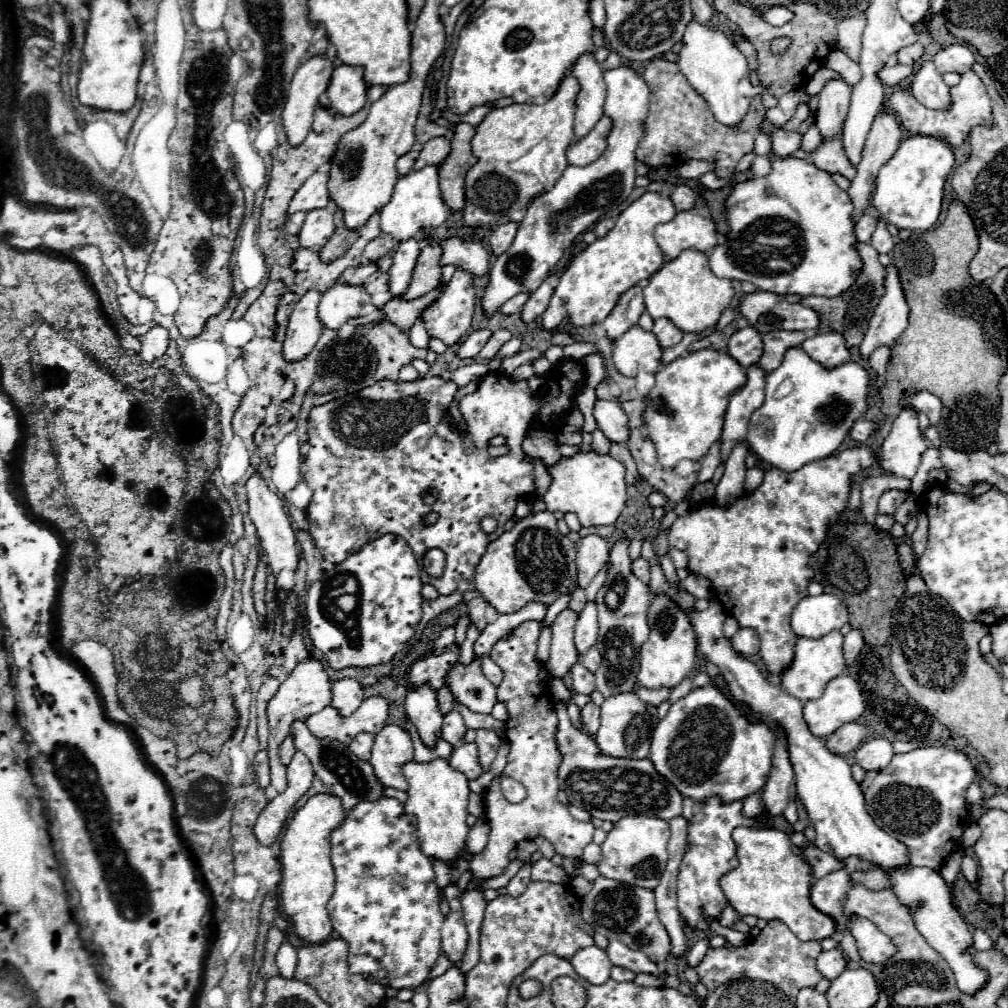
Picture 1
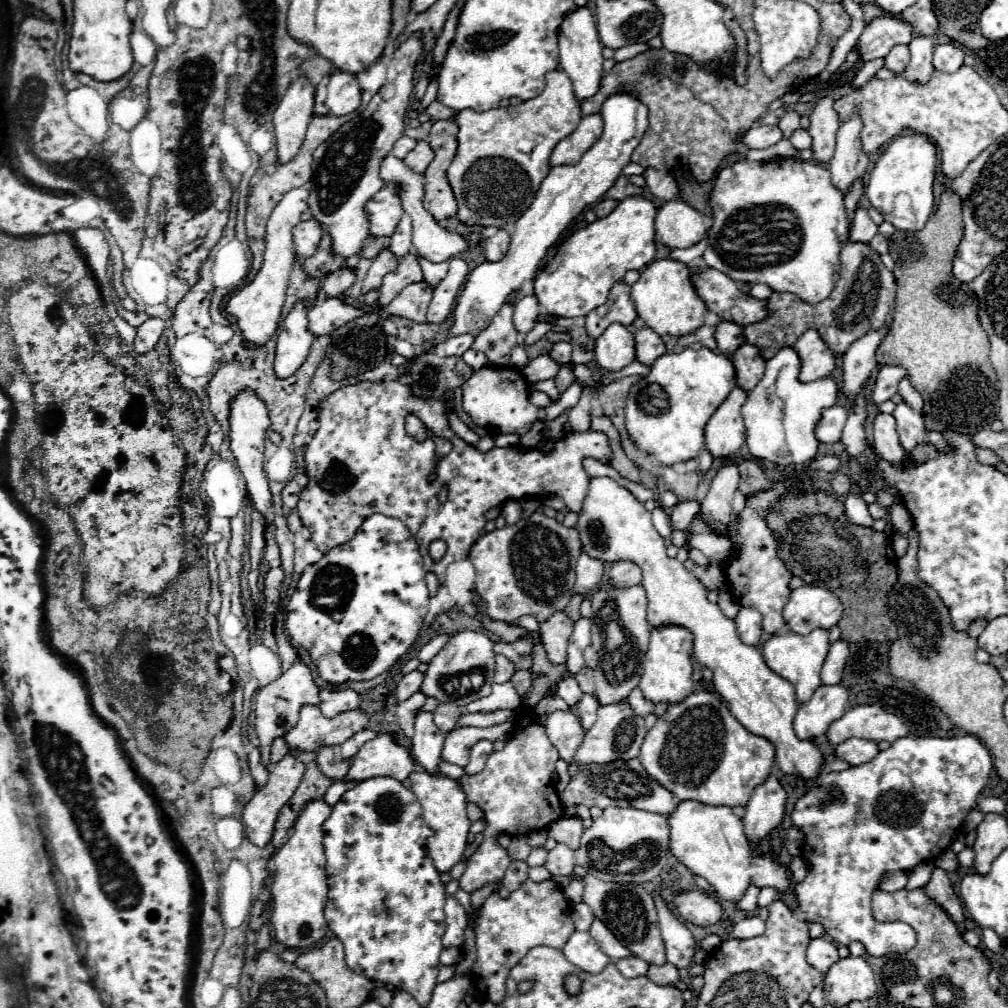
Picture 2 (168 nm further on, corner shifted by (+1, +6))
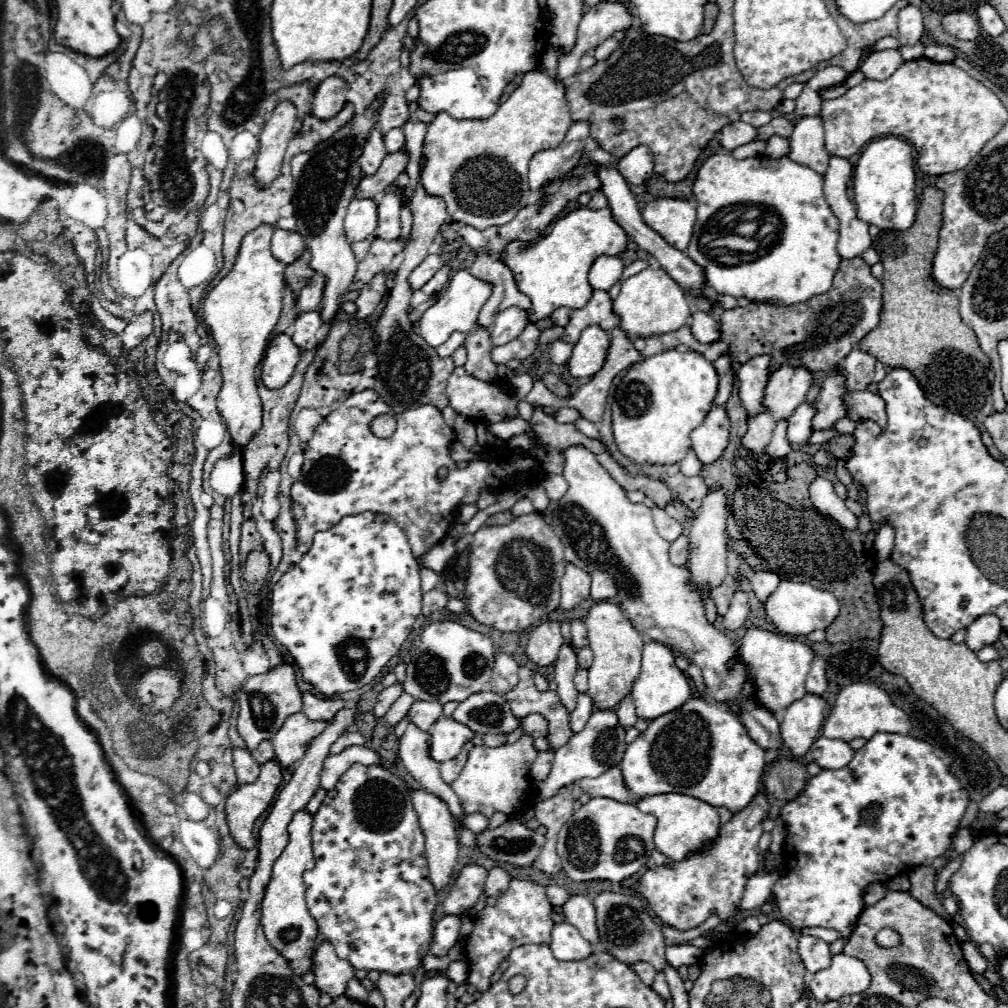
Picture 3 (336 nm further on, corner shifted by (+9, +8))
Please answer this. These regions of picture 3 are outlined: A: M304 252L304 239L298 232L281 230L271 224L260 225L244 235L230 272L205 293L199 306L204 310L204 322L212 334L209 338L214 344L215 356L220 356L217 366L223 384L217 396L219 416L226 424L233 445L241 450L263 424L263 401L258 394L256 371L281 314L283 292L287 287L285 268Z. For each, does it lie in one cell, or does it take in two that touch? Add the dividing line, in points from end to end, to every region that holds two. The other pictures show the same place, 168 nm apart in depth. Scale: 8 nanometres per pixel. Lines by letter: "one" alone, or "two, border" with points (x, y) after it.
A: two, border (276, 226), (271, 233), (270, 250), (285, 265)

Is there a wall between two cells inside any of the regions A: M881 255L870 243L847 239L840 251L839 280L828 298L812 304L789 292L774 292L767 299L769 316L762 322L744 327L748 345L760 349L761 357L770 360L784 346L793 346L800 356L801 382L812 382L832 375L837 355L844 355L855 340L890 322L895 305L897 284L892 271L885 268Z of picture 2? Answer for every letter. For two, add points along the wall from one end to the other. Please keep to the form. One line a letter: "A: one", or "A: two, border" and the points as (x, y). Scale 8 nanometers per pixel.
A: two, border (794, 346), (793, 344), (808, 329), (813, 328), (821, 339), (837, 354)

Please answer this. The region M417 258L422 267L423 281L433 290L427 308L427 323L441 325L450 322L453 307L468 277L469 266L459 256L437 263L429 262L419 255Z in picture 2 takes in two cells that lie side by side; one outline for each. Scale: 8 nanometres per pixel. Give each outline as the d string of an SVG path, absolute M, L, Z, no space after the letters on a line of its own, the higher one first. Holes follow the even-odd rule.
M417 255L417 258L421 264L423 271L423 281L430 290L436 289L438 284L440 284L441 279L448 275L449 264L445 262L429 262L426 258Z
M457 256L450 258L447 263L448 275L441 279L440 284L433 291L427 308L427 323L441 325L450 322L453 307L468 277L470 269L465 260Z

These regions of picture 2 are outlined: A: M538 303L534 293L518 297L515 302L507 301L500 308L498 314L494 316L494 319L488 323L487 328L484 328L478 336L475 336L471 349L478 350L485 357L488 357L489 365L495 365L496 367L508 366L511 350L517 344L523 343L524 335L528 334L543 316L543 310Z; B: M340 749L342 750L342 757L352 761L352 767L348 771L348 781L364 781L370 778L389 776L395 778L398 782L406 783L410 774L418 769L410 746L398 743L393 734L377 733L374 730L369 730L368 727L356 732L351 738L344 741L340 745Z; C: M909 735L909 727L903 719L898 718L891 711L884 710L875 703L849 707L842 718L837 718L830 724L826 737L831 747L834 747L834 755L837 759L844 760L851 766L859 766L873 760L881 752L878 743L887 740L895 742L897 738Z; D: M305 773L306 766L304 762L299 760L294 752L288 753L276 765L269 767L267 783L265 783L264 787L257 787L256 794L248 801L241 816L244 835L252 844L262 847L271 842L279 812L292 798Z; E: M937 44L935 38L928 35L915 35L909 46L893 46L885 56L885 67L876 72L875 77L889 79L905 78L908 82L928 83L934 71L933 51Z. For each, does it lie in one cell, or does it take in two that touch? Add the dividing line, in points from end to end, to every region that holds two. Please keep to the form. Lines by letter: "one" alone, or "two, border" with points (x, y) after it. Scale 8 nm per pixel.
A: two, border (514, 302), (512, 323), (523, 336)
B: two, border (377, 733), (364, 744), (350, 758)
C: two, border (877, 743), (862, 737), (849, 737), (834, 747)
D: one
E: two, border (909, 46), (909, 60), (902, 69), (897, 72), (884, 67)

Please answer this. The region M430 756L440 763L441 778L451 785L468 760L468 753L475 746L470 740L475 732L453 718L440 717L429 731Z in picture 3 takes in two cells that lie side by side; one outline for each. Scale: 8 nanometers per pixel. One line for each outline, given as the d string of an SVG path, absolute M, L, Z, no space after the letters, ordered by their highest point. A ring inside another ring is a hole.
M440 717L435 724L432 724L428 733L430 756L439 763L456 758L462 746L475 736L473 730L464 727L464 724L456 722L451 717Z
M471 741L466 742L460 750L460 754L452 760L447 760L446 762L440 763L440 773L441 778L446 782L446 784L451 785L456 778L460 775L460 772L464 769L464 765L468 760L468 753L472 750L472 747L475 746Z

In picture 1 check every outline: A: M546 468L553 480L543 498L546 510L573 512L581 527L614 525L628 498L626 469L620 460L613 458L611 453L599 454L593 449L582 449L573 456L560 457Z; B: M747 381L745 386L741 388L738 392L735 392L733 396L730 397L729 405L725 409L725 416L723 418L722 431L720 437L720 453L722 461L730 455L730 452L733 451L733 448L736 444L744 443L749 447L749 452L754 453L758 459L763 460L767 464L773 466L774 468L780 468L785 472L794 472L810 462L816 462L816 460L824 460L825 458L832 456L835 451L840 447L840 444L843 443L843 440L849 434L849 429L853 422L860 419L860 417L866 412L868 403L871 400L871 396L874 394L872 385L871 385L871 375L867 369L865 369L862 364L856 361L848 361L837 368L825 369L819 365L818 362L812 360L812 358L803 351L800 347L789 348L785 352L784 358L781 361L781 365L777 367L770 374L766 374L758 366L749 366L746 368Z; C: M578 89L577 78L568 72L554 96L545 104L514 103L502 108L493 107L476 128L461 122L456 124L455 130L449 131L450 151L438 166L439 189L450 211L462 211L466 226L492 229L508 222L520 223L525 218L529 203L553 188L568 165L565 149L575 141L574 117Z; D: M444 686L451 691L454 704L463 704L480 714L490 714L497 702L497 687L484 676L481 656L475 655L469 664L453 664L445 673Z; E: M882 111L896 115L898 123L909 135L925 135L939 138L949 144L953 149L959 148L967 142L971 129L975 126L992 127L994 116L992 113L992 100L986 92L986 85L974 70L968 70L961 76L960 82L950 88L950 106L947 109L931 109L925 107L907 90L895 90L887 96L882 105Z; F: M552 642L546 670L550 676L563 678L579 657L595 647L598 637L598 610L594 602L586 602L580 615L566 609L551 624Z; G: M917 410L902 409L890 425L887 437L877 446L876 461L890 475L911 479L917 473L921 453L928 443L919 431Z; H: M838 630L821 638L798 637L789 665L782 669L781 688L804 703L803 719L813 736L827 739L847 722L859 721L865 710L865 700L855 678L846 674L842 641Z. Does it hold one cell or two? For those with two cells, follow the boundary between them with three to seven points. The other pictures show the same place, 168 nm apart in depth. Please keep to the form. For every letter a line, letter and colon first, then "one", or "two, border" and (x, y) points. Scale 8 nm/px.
A: one
B: two, border (766, 375), (764, 377), (764, 399), (750, 415), (745, 441)
C: two, border (475, 128), (469, 145), (474, 160), (464, 174), (464, 205), (462, 210)
D: one
E: one
F: two, border (578, 615), (573, 631), (573, 646), (580, 655)
G: one
H: two, border (845, 673), (843, 672), (834, 677), (825, 686), (819, 697), (809, 699), (804, 703)

